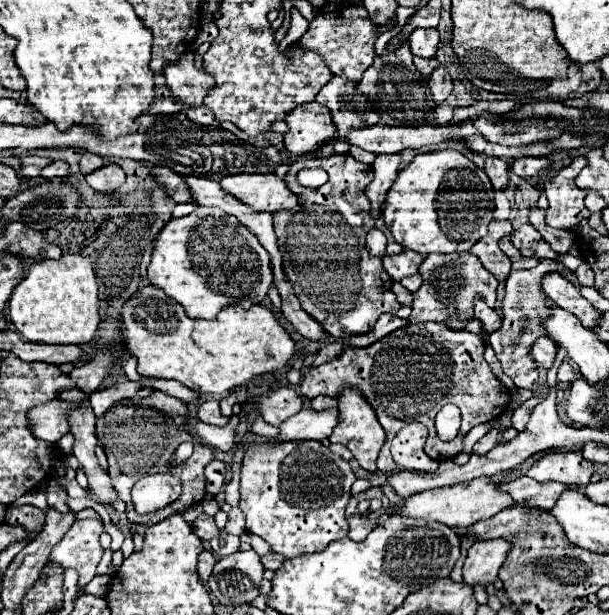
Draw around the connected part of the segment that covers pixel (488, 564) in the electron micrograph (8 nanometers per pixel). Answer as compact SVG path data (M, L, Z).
M488 539L476 541L466 555L464 561L464 583L468 585L488 585L498 579L498 569L502 567L506 555L510 551L510 543L506 539Z

